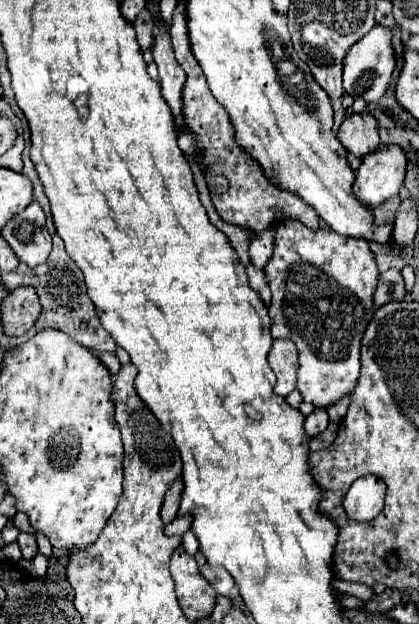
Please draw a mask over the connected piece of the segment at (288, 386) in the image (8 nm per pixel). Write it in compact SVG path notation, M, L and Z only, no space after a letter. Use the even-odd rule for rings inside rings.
M275 340L269 352L269 364L277 378L273 392L279 396L287 396L289 392L293 392L297 382L297 366L299 366L297 348L293 346L293 342Z

